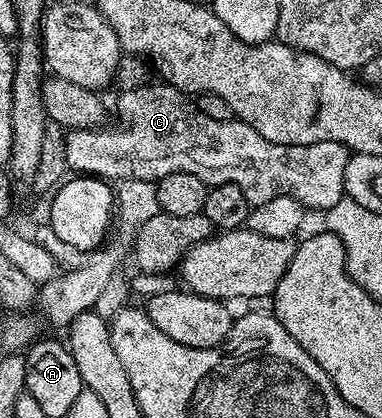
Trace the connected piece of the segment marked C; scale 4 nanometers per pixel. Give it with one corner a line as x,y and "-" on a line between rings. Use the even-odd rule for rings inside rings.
151,80
146,85
137,88
129,88
122,91
118,95
119,98
119,123
116,126
104,124
94,130
72,130
67,134
68,138
63,142
63,158
72,166
72,171
78,172
83,176
94,176
104,180
141,180
142,182
156,183
165,176
173,176
173,172
189,172
189,176
197,176
197,180
207,183
208,187
220,186
221,184
237,184
237,188
241,188
241,192
245,192
245,200
250,202
252,206
260,206
269,200
273,200
273,196
293,196
293,200
297,200
308,211
319,210
326,212
329,208
333,208
333,204
337,204
344,198
343,185
345,184
345,164
349,157
349,151
346,146
337,144
336,142
322,142
321,144
305,144
304,146
286,146
285,144
273,144
273,140
265,140
265,136
261,136
261,132
257,132
253,128
249,128
249,124
238,120
222,122
221,120
213,120
209,116
205,116
205,112
199,110
198,105
182,90
168,86
162,80

